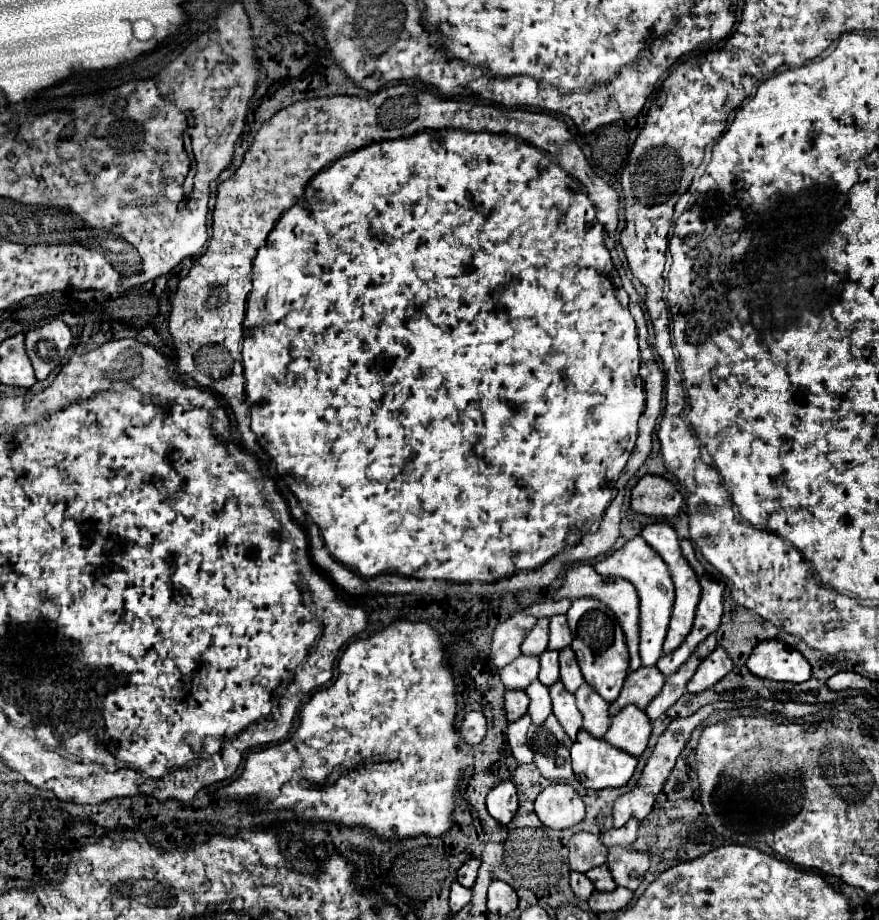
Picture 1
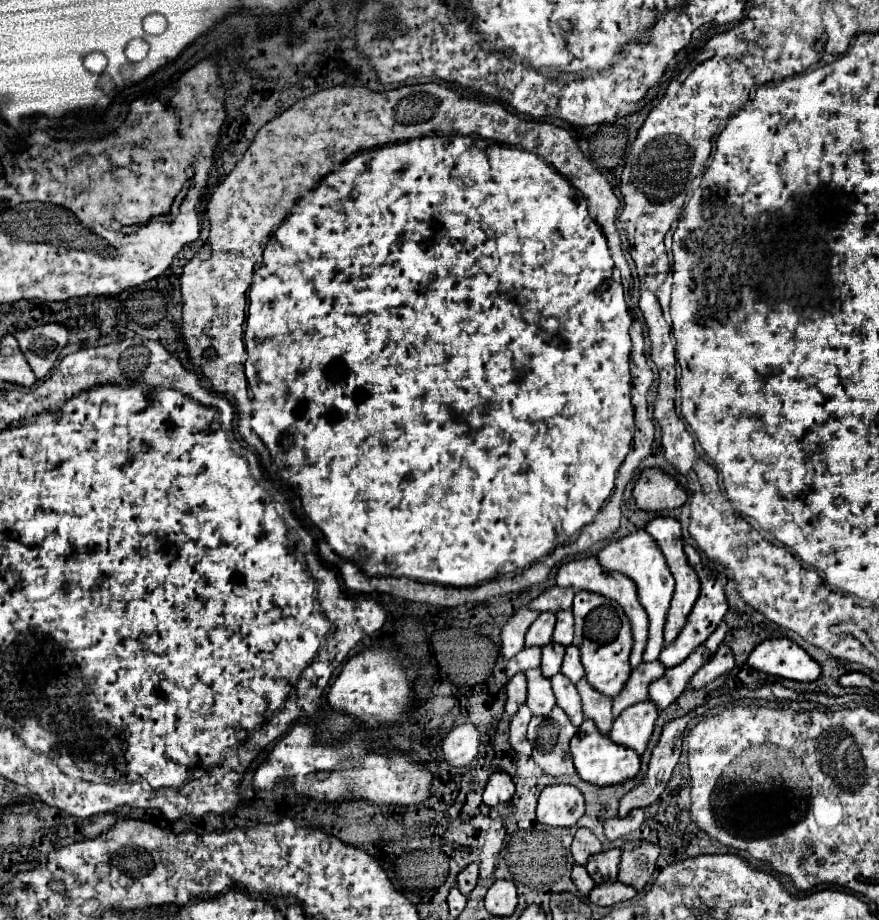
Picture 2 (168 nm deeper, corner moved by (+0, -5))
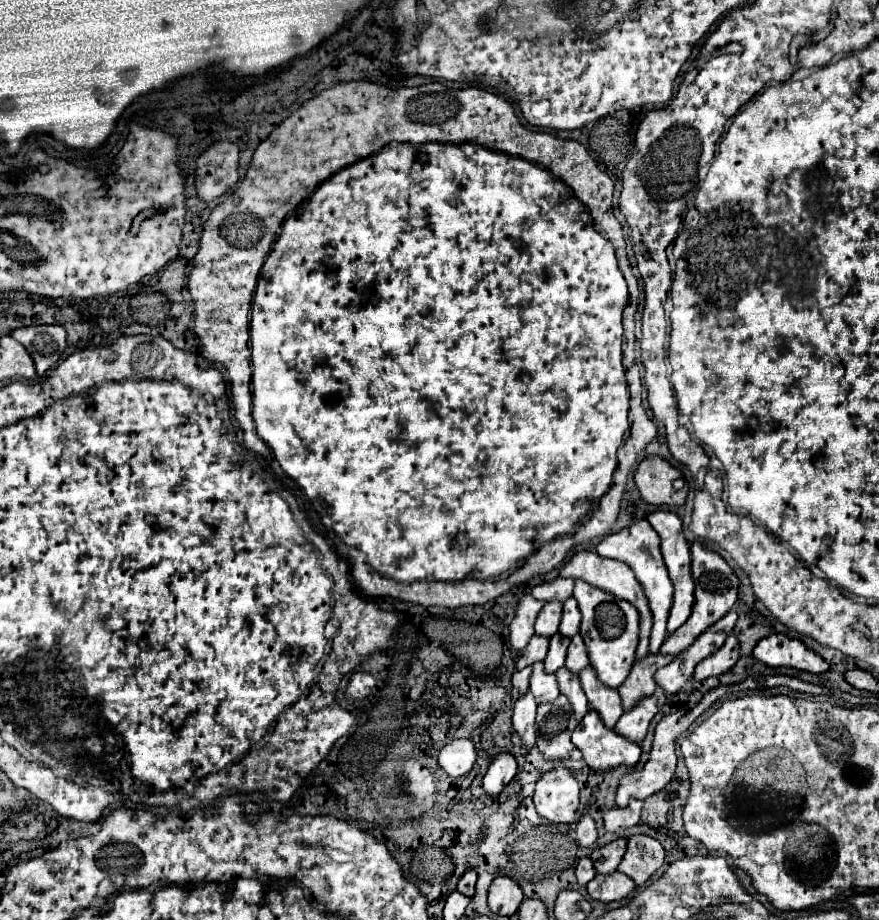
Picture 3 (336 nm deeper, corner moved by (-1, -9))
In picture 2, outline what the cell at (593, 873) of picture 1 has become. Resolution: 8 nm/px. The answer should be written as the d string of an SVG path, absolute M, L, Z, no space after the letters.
M608 848L608 850L602 850L596 856L588 858L586 870L596 884L602 884L606 880L616 880L620 854L622 854L620 848Z

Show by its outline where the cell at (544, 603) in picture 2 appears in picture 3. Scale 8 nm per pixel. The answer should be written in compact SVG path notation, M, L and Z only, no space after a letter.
M555 578L553 582L535 586L531 590L531 594L535 600L541 600L541 602L565 602L573 594L573 584L575 584L575 580Z

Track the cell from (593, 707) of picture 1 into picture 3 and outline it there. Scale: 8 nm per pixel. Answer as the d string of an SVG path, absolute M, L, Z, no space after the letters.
M589 666L585 668L585 672L579 672L579 680L581 680L581 686L583 686L585 694L587 694L589 708L595 710L595 712L601 716L603 724L605 724L609 730L615 728L615 722L617 722L619 716L623 714L621 698L617 696L617 690L605 688L605 686L597 680L593 668L589 668Z

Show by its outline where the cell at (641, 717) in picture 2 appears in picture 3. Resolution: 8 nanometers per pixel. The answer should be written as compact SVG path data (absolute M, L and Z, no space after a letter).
M657 688L653 692L653 696L641 700L641 704L637 704L637 708L633 708L633 712L625 712L619 718L619 722L615 724L615 732L635 744L641 744L641 740L647 734L649 722L661 710L663 704L665 704L665 694Z

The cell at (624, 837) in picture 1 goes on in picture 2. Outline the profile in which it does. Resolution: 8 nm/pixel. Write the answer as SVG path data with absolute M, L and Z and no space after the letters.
M634 808L634 810L632 810L628 816L624 816L624 818L616 816L616 818L604 820L604 834L606 834L608 840L618 840L618 838L634 832L636 828L640 828L642 822L644 822L644 810Z

